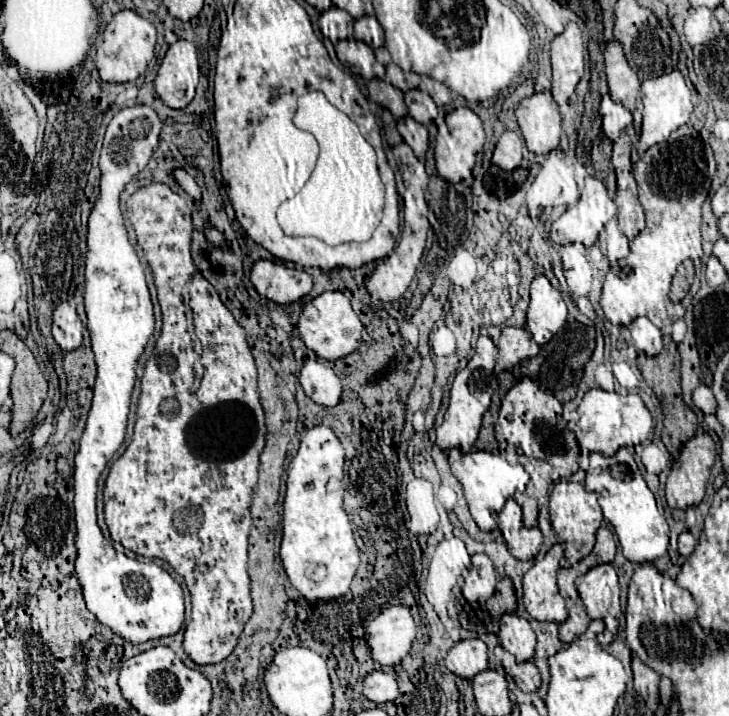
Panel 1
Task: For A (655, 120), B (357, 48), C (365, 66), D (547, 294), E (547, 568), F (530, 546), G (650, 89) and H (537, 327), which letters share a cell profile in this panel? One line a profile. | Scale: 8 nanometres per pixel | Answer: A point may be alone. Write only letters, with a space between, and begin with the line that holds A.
A G
B C
D H
E
F

